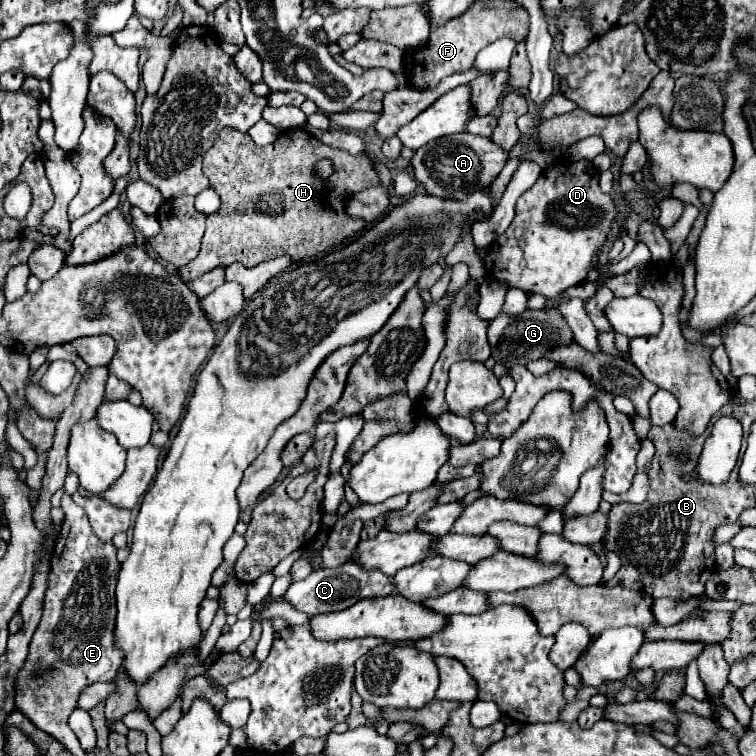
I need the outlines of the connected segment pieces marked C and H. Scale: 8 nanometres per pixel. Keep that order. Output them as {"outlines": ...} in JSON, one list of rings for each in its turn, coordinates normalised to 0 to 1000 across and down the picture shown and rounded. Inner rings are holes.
{"outlines":[[[[456,743],[456,746],[451,746],[446,751],[435,751],[435,754],[414,754],[403,767],[388,770],[377,783],[377,794],[390,807],[417,815],[417,812],[456,807],[480,791],[512,788],[515,783],[520,783],[520,765],[517,762],[504,759],[499,754],[483,757],[470,743]]],[[[398,169],[372,175],[369,183],[356,193],[340,193],[328,176],[321,177],[316,172],[295,172],[287,188],[269,206],[269,230],[274,233],[279,249],[290,257],[292,272],[284,283],[274,286],[274,304],[266,317],[266,331],[261,341],[253,344],[247,352],[234,354],[234,362],[242,370],[253,370],[282,354],[303,352],[308,347],[316,347],[332,354],[345,349],[348,344],[369,341],[374,336],[377,339],[382,336],[388,349],[411,347],[427,339],[430,333],[440,331],[451,320],[467,315],[485,299],[480,288],[459,283],[456,272],[467,257],[488,246],[499,246],[504,241],[499,225],[493,222],[485,206],[464,206],[456,198],[430,193],[425,185],[417,185],[406,172],[398,172]],[[422,209],[435,209],[440,214],[440,230],[435,235],[425,235],[417,228],[417,214]]]]}

